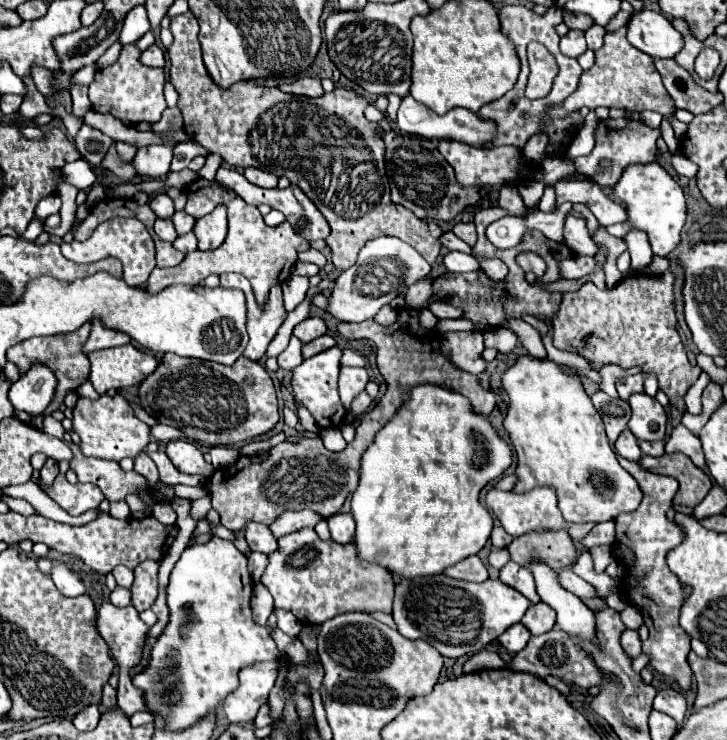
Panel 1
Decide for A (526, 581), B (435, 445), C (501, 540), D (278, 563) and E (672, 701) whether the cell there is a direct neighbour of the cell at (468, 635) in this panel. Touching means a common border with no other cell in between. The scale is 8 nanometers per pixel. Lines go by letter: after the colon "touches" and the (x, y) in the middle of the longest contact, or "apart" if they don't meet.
A: touches (517, 590)
B: touches (419, 576)
C: apart
D: touches (394, 596)
E: apart

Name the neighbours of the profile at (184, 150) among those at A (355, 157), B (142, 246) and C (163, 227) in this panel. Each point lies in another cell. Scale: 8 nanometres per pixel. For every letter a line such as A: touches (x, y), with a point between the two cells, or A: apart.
A: touches (200, 144)
B: apart
C: apart

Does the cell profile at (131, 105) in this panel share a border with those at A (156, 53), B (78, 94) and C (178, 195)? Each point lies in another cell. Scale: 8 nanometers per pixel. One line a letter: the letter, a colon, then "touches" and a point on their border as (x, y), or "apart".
A: touches (147, 65)
B: touches (89, 98)
C: apart

